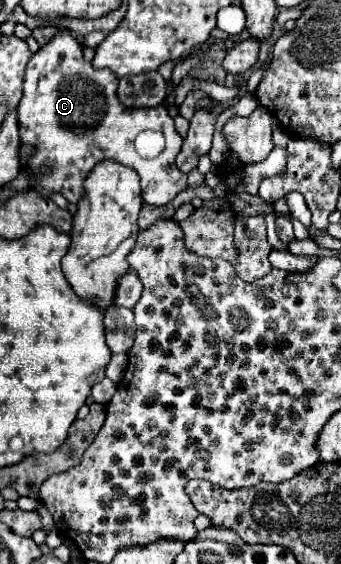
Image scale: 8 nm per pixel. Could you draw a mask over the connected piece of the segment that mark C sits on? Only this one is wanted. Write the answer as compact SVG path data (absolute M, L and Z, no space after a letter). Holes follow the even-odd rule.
M60 29L54 39L50 39L40 51L32 55L24 75L24 93L18 105L18 125L20 125L20 161L22 167L34 169L32 175L32 189L40 191L48 197L52 191L62 193L70 203L76 203L84 193L82 181L92 171L92 167L102 159L112 159L120 165L132 167L140 175L142 199L152 205L166 205L170 203L182 189L188 187L186 173L182 173L174 159L182 147L182 135L174 129L174 119L170 117L164 105L146 107L146 109L124 109L124 105L116 97L118 79L110 71L94 69L82 57L82 45L70 35L68 29ZM144 129L158 129L166 137L164 151L154 159L144 159L134 149L134 139Z

